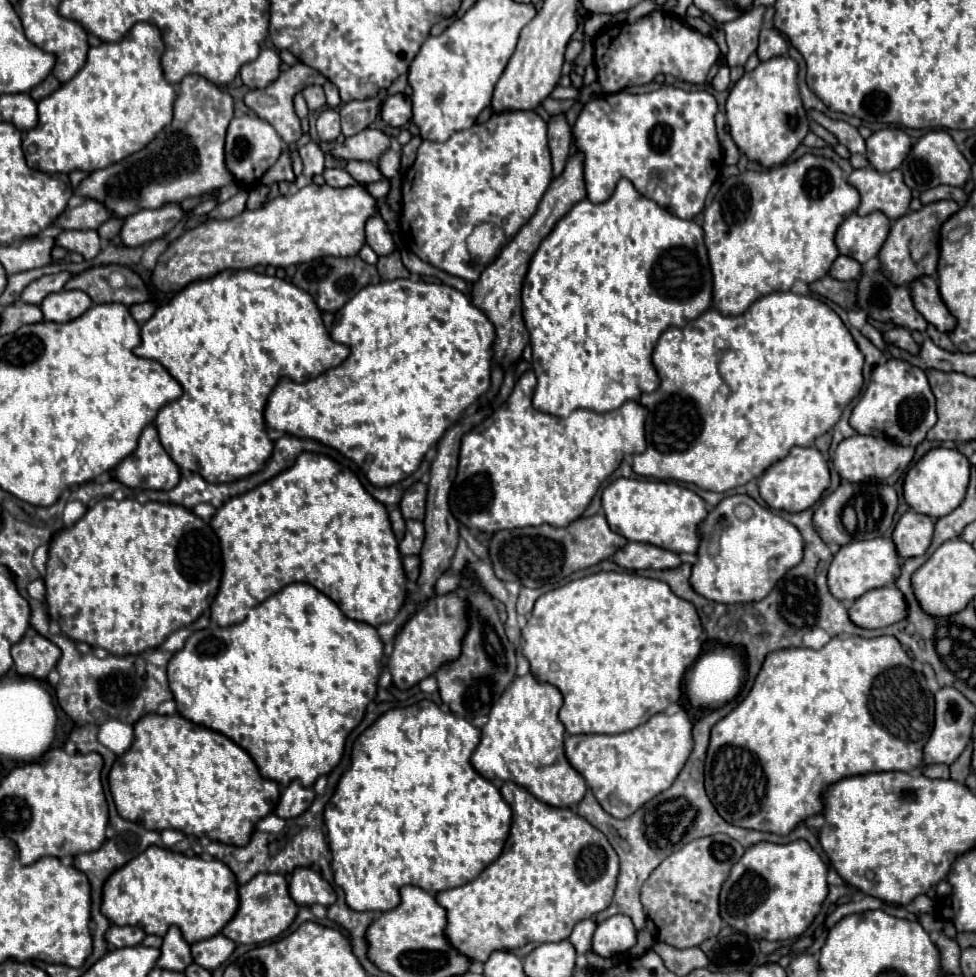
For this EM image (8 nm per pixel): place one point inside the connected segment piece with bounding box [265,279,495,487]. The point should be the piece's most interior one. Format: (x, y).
(421, 353)

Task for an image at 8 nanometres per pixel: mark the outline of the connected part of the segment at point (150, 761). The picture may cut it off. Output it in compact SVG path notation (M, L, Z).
M145 715L135 723L135 741L131 749L117 757L109 773L111 793L123 819L143 825L151 831L177 829L193 837L209 837L211 841L227 841L227 845L247 845L255 825L275 811L279 803L279 785L259 775L255 761L245 749L229 737L195 725L181 715Z

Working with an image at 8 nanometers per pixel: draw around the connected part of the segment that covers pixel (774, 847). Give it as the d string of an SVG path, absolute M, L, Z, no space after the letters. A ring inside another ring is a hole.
M803 839L777 845L777 843L757 843L745 851L739 863L733 865L729 879L723 883L721 889L721 917L733 929L743 931L747 935L759 935L767 941L783 941L793 939L805 933L805 929L813 923L821 905L829 893L827 887L827 863L821 855Z

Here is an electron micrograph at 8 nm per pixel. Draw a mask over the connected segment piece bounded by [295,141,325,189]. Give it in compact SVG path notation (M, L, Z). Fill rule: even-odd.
M311 141L311 143L307 143L307 145L303 145L303 147L299 149L299 155L301 155L301 159L303 159L303 175L297 177L295 185L301 189L301 187L305 187L305 185L311 183L311 177L313 177L313 175L323 173L323 155L325 155L325 153L323 153L323 149L319 147L319 143Z

